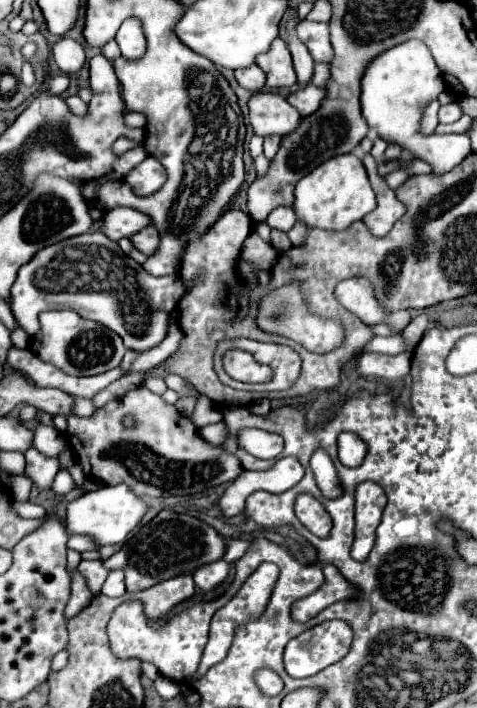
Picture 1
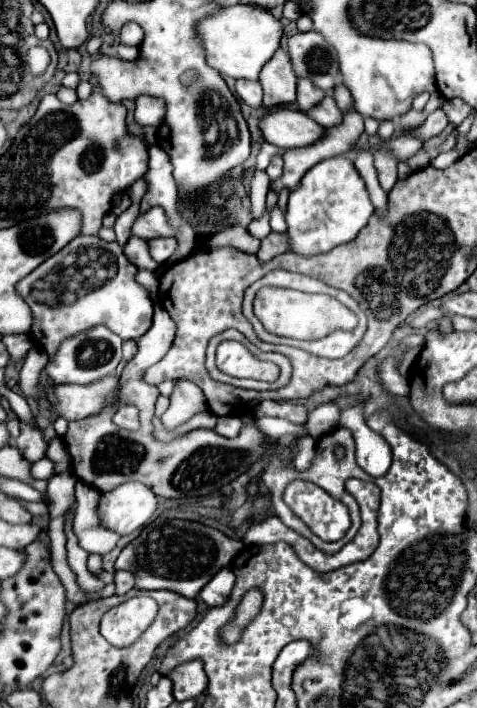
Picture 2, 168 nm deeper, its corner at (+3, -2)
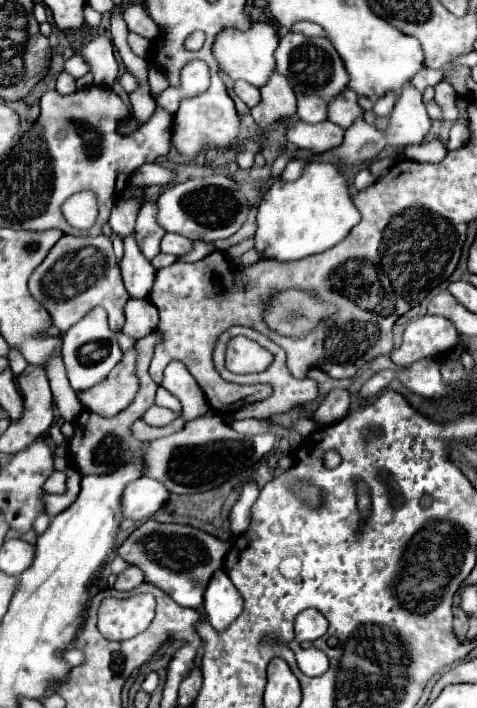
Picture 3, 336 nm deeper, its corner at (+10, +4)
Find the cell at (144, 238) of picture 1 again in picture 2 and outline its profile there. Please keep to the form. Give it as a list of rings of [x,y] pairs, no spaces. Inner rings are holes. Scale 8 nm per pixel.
[[[151,239],[151,257],[163,265],[169,261],[169,257],[175,253],[177,249],[177,239]]]

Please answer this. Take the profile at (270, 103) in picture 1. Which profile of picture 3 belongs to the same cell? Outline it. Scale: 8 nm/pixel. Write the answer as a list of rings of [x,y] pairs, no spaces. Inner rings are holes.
[[[292,121],[286,127],[286,141],[298,149],[310,149],[316,153],[334,149],[340,145],[344,137],[344,129],[340,135],[340,127],[330,121],[320,121],[316,125],[308,125],[306,121]]]

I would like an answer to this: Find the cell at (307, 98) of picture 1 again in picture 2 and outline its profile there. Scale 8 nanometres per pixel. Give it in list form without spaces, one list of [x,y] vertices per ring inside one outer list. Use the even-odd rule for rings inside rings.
[[[325,97],[323,103],[319,103],[319,107],[313,107],[309,117],[315,119],[319,125],[327,127],[327,129],[335,127],[335,125],[339,125],[343,121],[343,113],[339,111],[339,107],[337,107],[333,97]]]

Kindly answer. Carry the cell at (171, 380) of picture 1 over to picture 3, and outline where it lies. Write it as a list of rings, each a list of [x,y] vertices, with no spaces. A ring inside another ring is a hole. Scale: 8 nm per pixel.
[[[150,407],[146,415],[148,415],[148,417],[142,415],[142,419],[144,419],[148,425],[152,425],[152,427],[166,427],[166,425],[170,425],[180,413],[170,411],[170,409],[164,409],[164,407]]]

